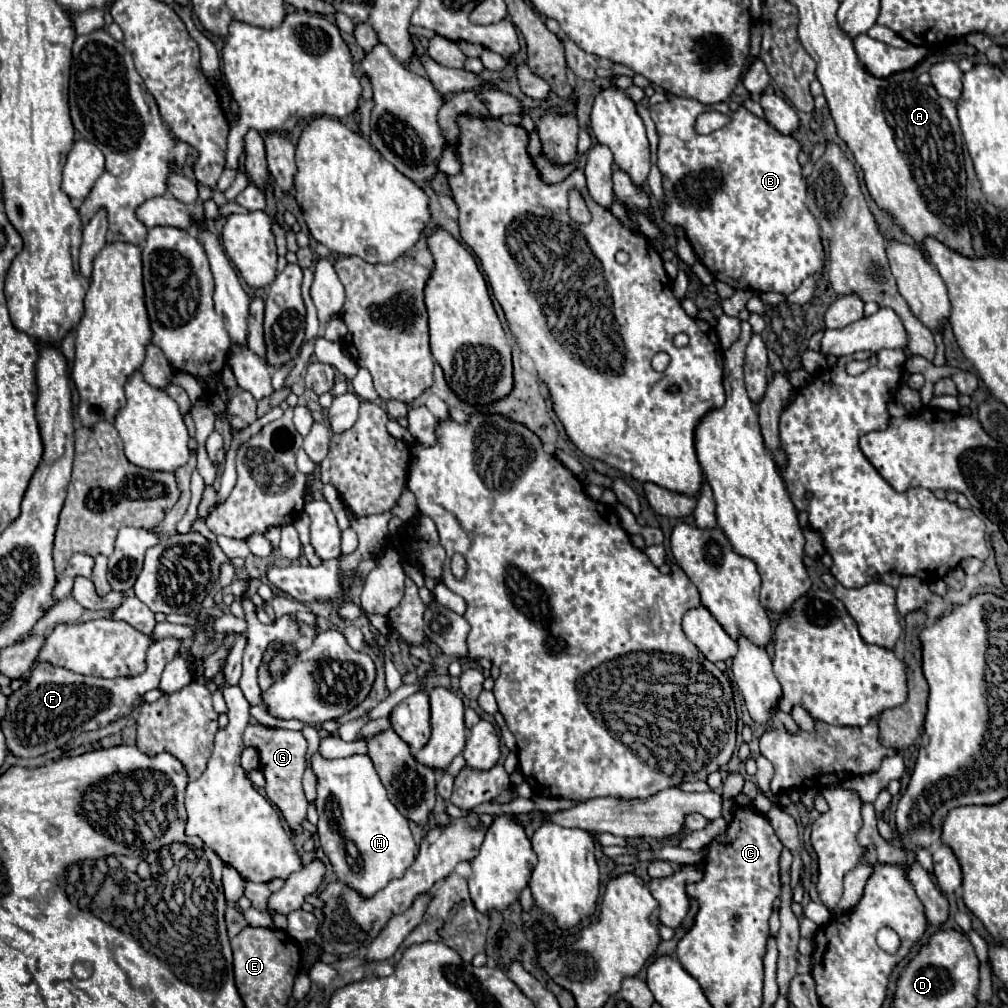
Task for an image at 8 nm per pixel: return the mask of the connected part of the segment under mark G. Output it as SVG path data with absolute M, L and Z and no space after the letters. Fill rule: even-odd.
M248 725L244 731L244 743L248 747L256 747L260 751L260 767L266 777L266 795L268 799L282 811L288 825L294 833L300 833L300 823L306 819L308 801L302 789L302 775L306 769L306 739L300 731L278 731L266 725Z

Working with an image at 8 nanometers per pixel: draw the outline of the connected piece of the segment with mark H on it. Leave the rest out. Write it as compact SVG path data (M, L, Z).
M320 753L312 757L312 769L318 779L318 841L324 851L324 855L330 859L332 873L338 881L346 883L348 887L356 889L364 899L376 895L380 889L384 889L392 879L400 879L406 869L412 865L416 857L416 843L410 833L408 819L400 815L400 811L390 803L386 797L386 789L380 783L380 777L372 765L372 759L368 755L352 755L344 759L324 759Z

